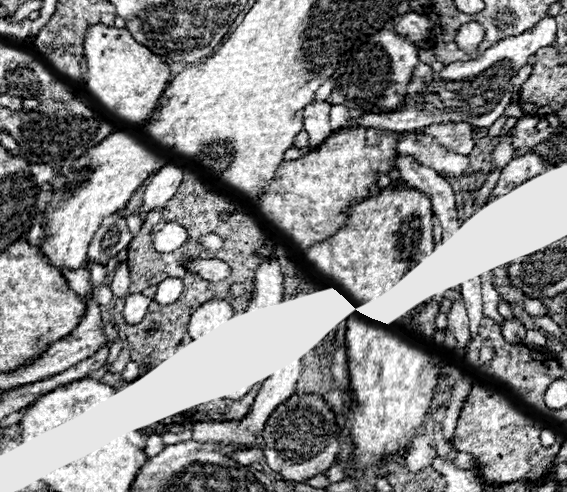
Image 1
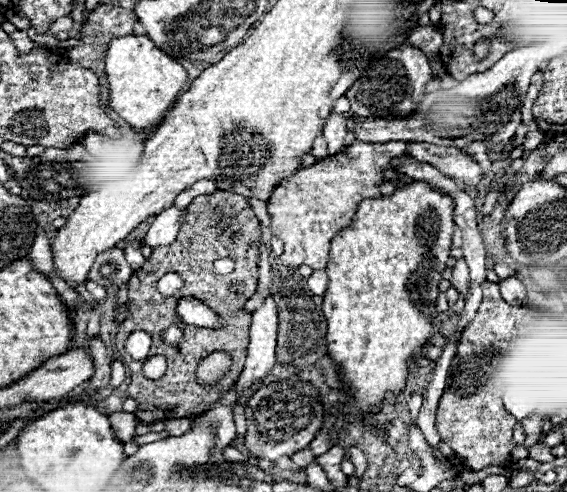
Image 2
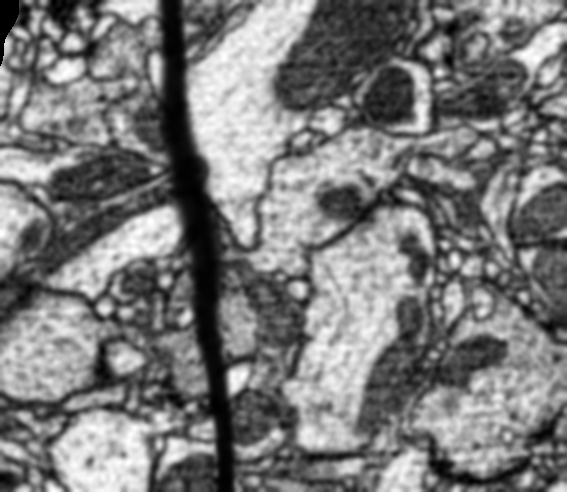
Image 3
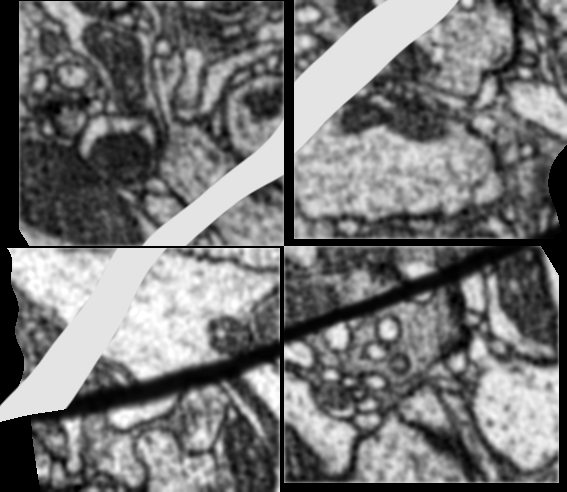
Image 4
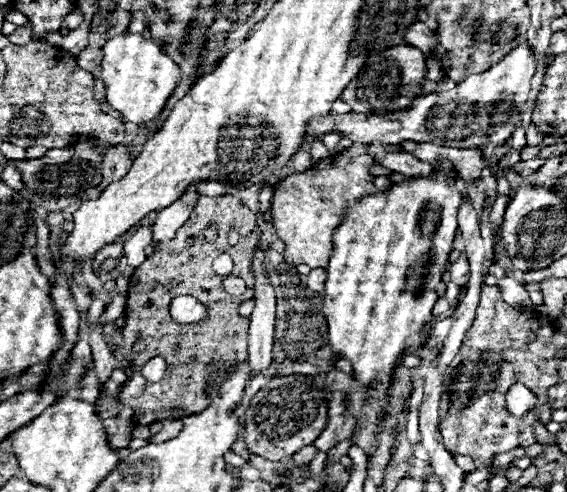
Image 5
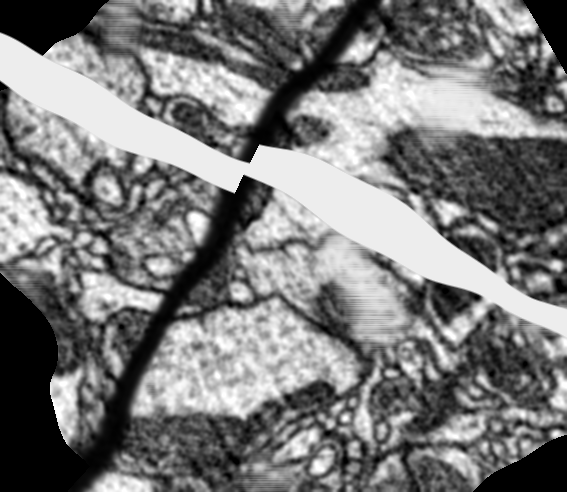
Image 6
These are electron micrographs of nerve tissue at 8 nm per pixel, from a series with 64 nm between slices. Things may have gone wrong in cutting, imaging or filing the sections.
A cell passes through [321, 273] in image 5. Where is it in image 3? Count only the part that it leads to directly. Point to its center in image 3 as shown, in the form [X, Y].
[299, 289]

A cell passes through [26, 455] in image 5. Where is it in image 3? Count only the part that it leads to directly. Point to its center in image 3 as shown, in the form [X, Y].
[105, 458]

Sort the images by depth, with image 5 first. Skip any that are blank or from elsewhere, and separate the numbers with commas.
5, 2, 1, 4, 3, 6

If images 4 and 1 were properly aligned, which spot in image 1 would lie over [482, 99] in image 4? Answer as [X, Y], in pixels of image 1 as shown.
[448, 454]

